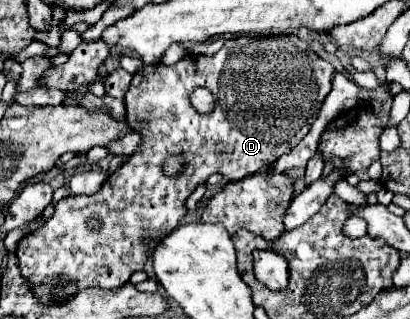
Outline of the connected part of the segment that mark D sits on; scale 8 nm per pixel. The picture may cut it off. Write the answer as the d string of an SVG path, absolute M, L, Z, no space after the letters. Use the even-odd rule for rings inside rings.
M242 35L242 37L234 37L234 39L228 39L224 43L224 47L212 55L212 57L206 57L206 55L186 55L180 63L176 65L144 65L140 67L136 73L134 73L134 79L132 79L132 85L126 93L126 121L128 125L142 135L142 143L138 145L138 151L134 151L126 163L116 169L108 179L106 183L100 187L100 191L96 195L90 195L90 197L66 197L62 201L56 203L54 207L54 215L44 223L40 225L36 231L32 231L30 235L22 237L20 243L18 243L18 249L16 249L16 255L20 259L20 267L22 267L22 275L30 281L30 285L34 289L38 289L44 297L44 301L50 301L50 299L64 299L64 297L70 297L76 289L82 289L82 287L100 287L100 289L116 289L116 287L122 287L124 283L128 283L130 275L134 271L140 271L148 259L148 255L152 253L154 249L154 243L162 237L162 235L168 235L170 231L176 229L176 225L182 221L184 213L186 213L186 207L184 207L184 201L186 197L200 185L200 183L206 183L206 179L212 175L212 173L220 173L224 175L228 181L238 181L238 179L244 179L248 175L254 175L258 171L264 171L268 165L272 165L282 153L288 153L292 147L296 147L300 143L300 139L308 133L310 125L314 123L314 119L318 117L318 111L324 103L324 97L330 93L330 81L332 81L332 75L334 75L334 67L320 59L306 41L298 39L296 35ZM196 87L206 87L210 89L210 93L214 95L214 111L210 115L198 115L196 109L190 105L190 93L196 89ZM170 157L182 157L184 159L184 169L182 173L174 175L174 177L168 177L164 175L164 161L170 159ZM88 217L98 217L102 219L102 227L96 229L96 231L90 231L86 227L86 219Z

